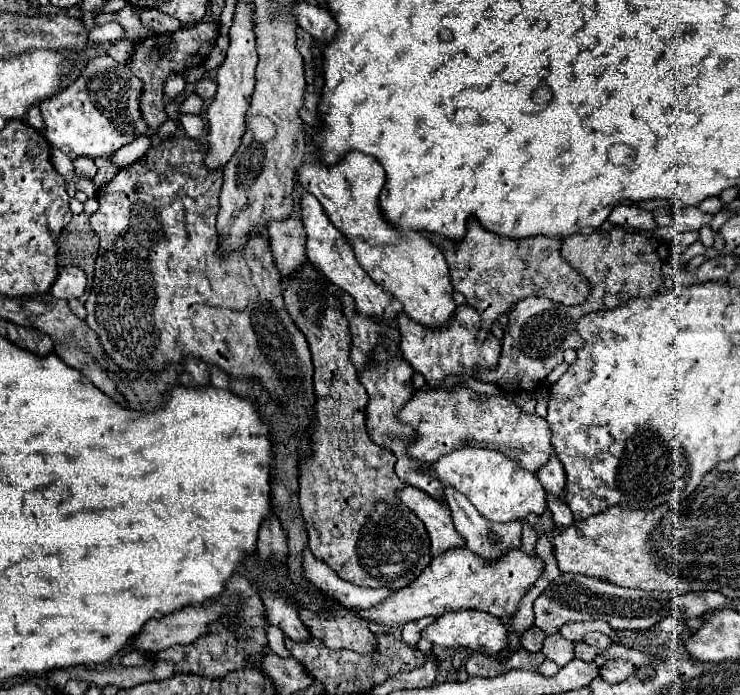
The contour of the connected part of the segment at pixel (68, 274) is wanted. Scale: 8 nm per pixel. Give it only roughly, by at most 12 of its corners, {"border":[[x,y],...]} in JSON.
{"border":[[67,265],[59,271],[51,295],[57,299],[81,297],[85,273]]}

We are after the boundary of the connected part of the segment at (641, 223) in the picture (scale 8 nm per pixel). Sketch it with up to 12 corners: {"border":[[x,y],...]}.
{"border":[[619,205],[609,223],[655,229],[653,215],[637,205]]}

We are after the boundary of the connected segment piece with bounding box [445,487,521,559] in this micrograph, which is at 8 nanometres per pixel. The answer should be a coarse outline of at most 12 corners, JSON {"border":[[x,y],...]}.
{"border":[[445,487],[455,529],[479,557],[521,545],[519,521],[483,519],[465,495]]}

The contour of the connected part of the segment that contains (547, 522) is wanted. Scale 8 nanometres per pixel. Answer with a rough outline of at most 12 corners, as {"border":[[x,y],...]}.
{"border":[[551,511],[543,515],[527,515],[525,519],[539,531],[551,531],[555,525]]}

